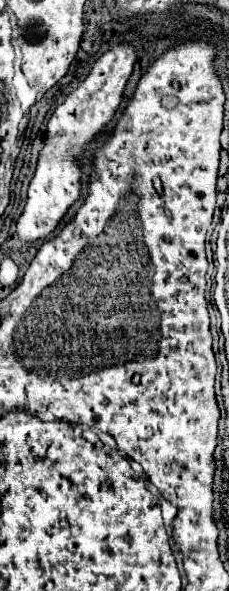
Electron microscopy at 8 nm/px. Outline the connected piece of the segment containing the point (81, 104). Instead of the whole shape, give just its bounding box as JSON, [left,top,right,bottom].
[17,43,137,243]

